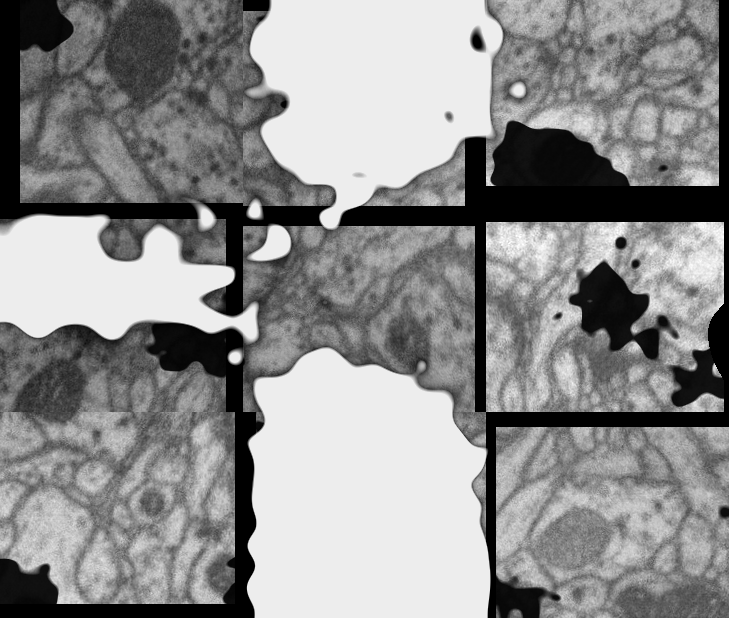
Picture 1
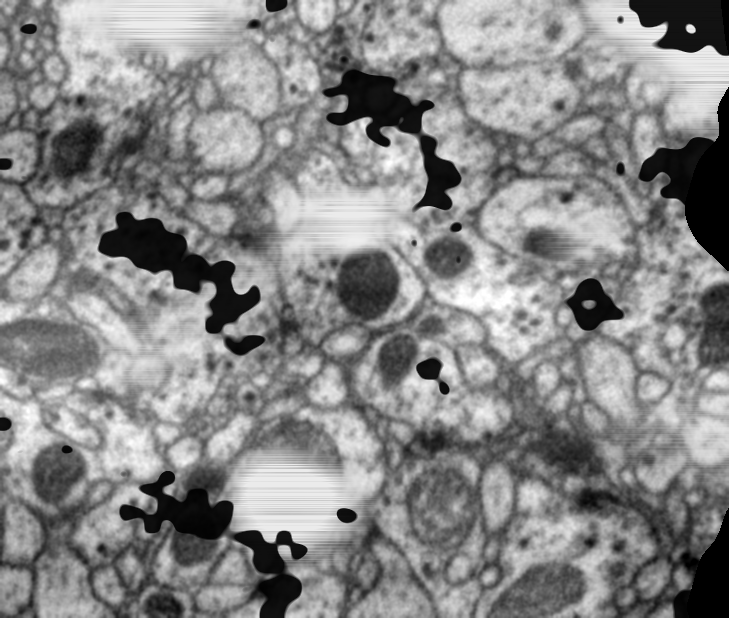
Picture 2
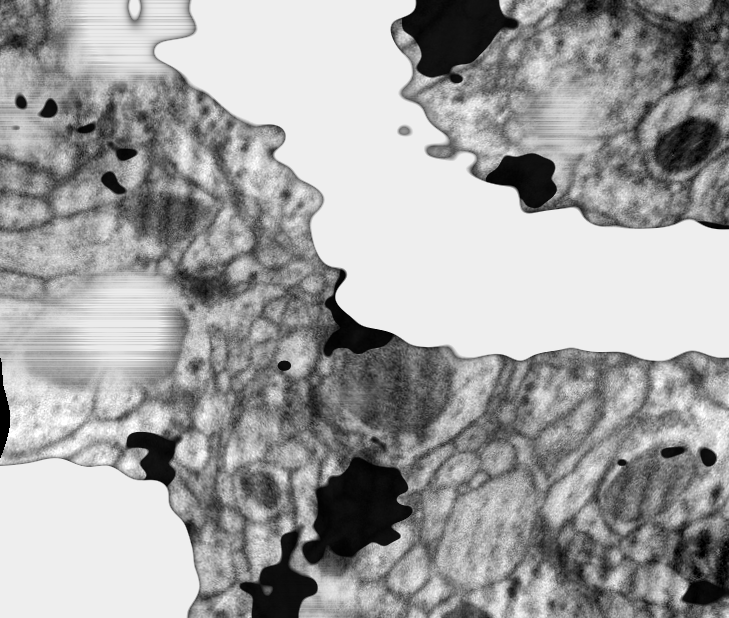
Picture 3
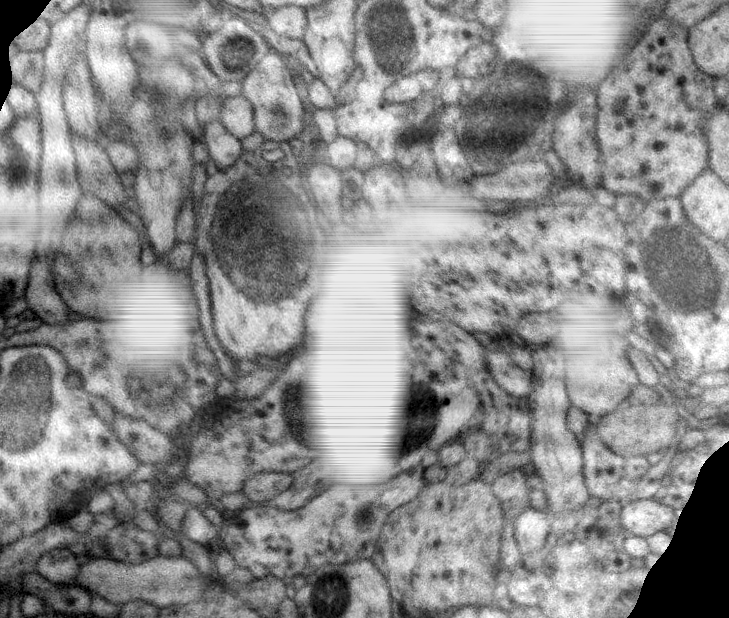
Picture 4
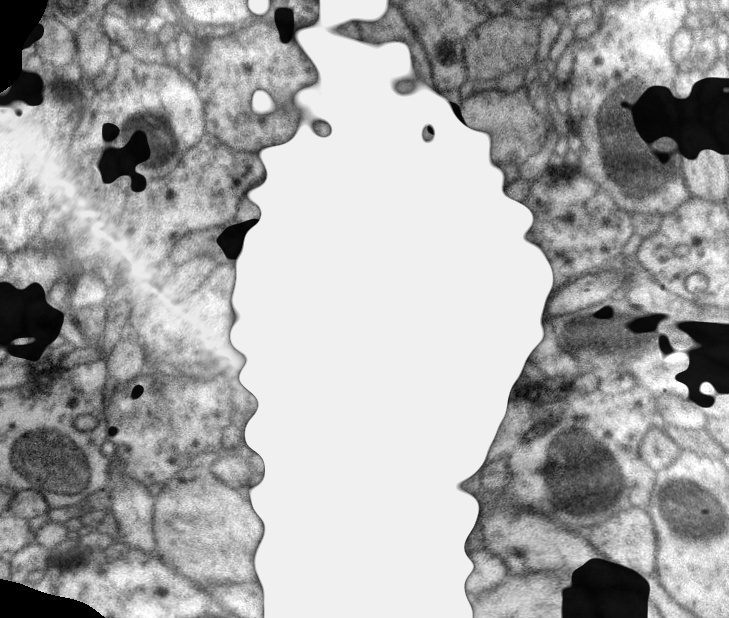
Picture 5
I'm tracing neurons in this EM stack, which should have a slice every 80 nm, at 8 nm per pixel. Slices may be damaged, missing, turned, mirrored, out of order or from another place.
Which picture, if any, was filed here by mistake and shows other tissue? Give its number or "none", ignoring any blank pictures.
none

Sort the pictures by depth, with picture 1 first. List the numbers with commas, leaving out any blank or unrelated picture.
1, 3, 5, 4, 2

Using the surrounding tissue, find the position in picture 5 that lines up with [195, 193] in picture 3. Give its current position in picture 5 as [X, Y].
[585, 313]

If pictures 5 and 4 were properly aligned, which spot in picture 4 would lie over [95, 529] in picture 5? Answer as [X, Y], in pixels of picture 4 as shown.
[19, 320]

